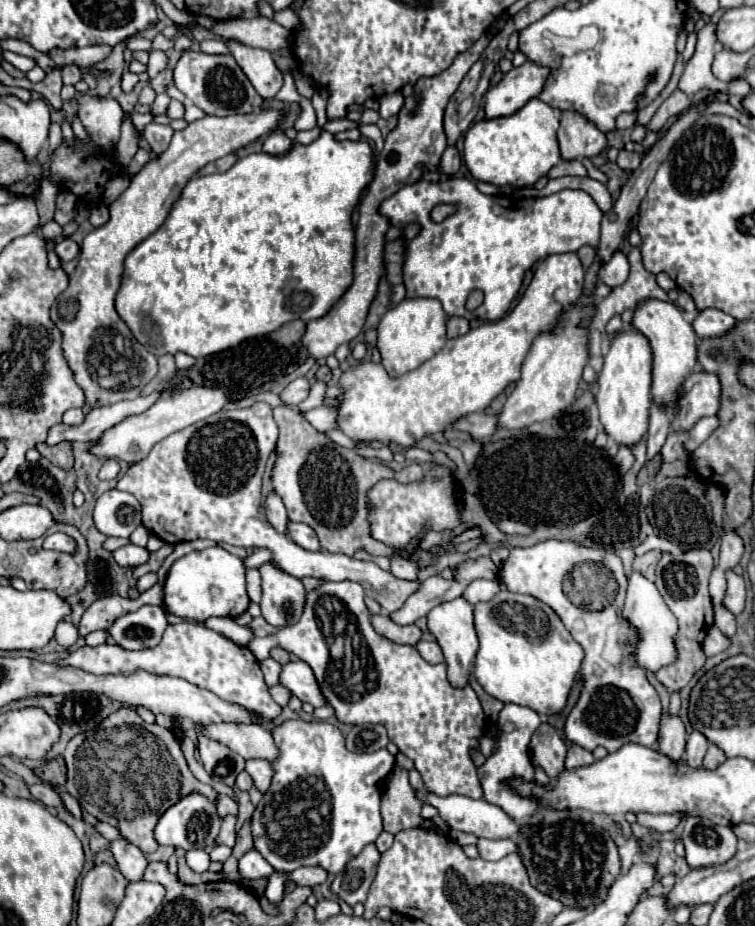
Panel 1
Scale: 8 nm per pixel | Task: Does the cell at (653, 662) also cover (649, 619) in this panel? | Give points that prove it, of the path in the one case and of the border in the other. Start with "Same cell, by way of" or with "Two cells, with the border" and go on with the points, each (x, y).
Same cell, by way of (658, 641)

